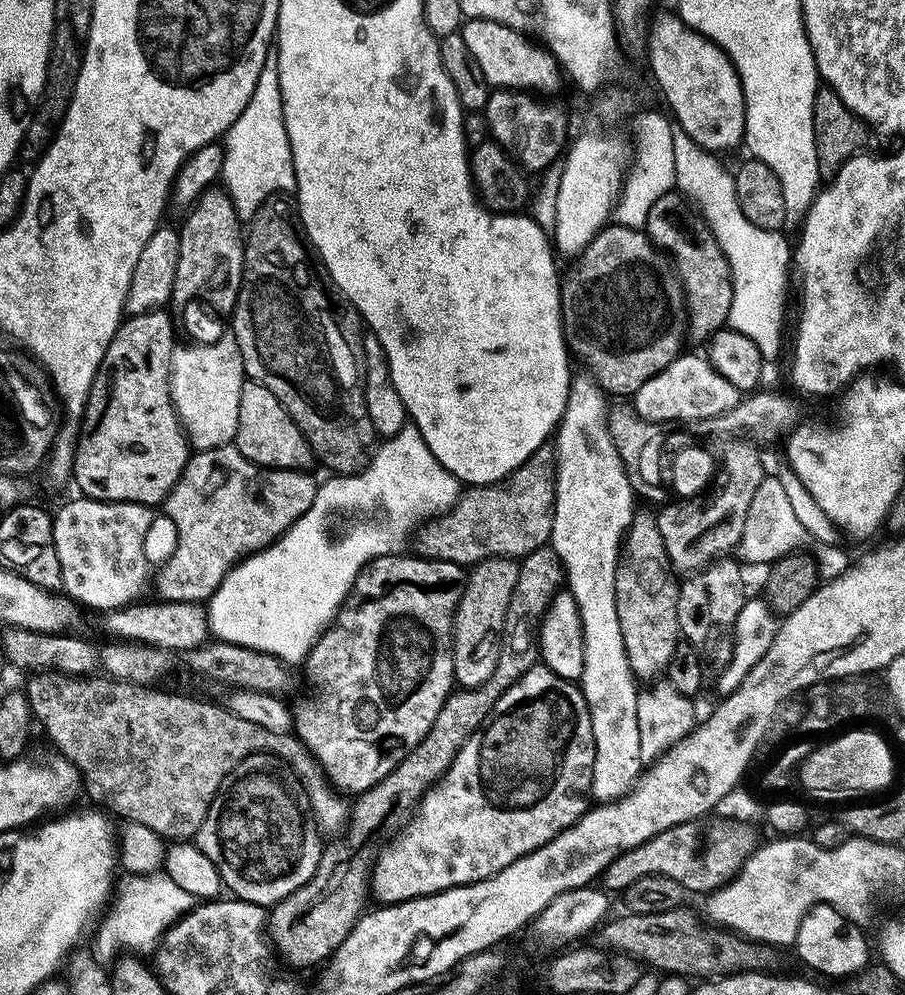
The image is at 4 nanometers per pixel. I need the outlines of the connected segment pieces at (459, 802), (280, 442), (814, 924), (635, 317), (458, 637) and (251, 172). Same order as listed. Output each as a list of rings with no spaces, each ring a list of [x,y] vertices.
[[[490,723],[480,725],[475,739],[461,746],[451,766],[424,793],[414,815],[399,829],[400,836],[394,837],[392,841],[389,839],[383,845],[372,868],[370,881],[371,895],[375,899],[377,896],[381,905],[401,904],[407,900],[417,900],[420,896],[432,896],[436,892],[445,892],[463,884],[490,878],[498,874],[498,870],[506,870],[510,862],[518,862],[518,858],[546,846],[546,842],[553,840],[559,832],[569,828],[588,811],[592,791],[592,768],[588,764],[590,760],[566,760],[560,782],[552,788],[554,792],[544,800],[544,804],[510,812],[500,808],[500,786],[504,788],[508,784],[500,784],[502,772],[496,774],[498,764],[502,763],[502,748],[496,748],[496,740],[490,742],[492,738],[488,731]]]
[[[245,379],[242,398],[238,402],[238,430],[234,441],[238,449],[251,464],[262,468],[311,469],[314,453],[308,439],[300,433],[300,427],[290,418],[288,411],[258,382]]]
[[[816,904],[798,926],[794,951],[806,967],[813,968],[824,976],[852,978],[863,972],[870,963],[868,940],[864,937],[864,931],[861,925],[846,919],[839,908],[829,904]]]
[[[615,222],[589,242],[573,264],[568,273],[563,273],[560,285],[560,314],[567,343],[573,353],[580,352],[588,367],[585,369],[605,393],[613,392],[616,398],[631,397],[685,351],[688,310],[682,282],[671,259],[653,244],[647,231]]]
[[[492,556],[488,560],[481,560],[467,573],[460,600],[452,614],[452,674],[461,689],[482,686],[490,674],[494,674],[502,651],[508,603],[518,582],[519,569],[520,565],[515,559]]]
[[[269,50],[266,54],[262,74],[258,74],[258,86],[254,86],[254,94],[250,94],[250,102],[246,102],[246,110],[242,110],[242,114],[238,114],[238,118],[224,133],[222,147],[224,149],[224,161],[220,171],[222,187],[234,202],[234,210],[240,215],[241,221],[251,221],[260,203],[270,194],[295,189],[296,175],[290,154],[290,138],[286,134],[284,115],[282,114],[282,86],[278,78],[278,62],[275,51]]]

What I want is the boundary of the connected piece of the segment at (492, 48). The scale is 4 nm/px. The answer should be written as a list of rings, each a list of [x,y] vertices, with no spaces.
[[[468,18],[463,21],[458,36],[463,40],[468,55],[478,61],[478,66],[482,66],[482,74],[486,74],[489,85],[527,90],[533,94],[548,94],[544,92],[559,90],[562,69],[555,56],[524,33],[493,20]]]

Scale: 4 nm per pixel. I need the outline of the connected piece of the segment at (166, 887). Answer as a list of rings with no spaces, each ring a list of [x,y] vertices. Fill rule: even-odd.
[[[165,873],[128,874],[124,878],[124,882],[119,881],[115,887],[109,907],[111,910],[108,914],[106,912],[99,921],[101,924],[92,946],[92,953],[97,964],[103,968],[114,964],[123,950],[142,952],[144,948],[153,949],[165,929],[196,904],[195,899]]]

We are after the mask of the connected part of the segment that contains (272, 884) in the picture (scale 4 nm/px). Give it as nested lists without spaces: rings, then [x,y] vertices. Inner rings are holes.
[[[240,776],[229,779],[212,800],[211,814],[204,820],[204,825],[196,831],[194,843],[197,848],[214,862],[220,875],[220,883],[228,888],[237,900],[245,900],[251,904],[271,906],[284,895],[278,890],[278,879],[296,877],[297,883],[304,883],[316,872],[322,851],[321,833],[315,823],[300,809],[300,804],[288,793],[288,788],[280,780],[272,776]]]

